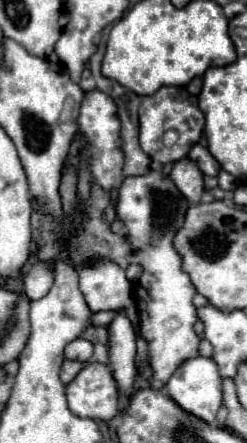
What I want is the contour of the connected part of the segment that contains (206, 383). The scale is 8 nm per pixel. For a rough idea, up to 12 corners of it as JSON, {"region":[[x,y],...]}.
{"region":[[208,357],[184,361],[164,391],[188,413],[216,421],[222,377]]}

